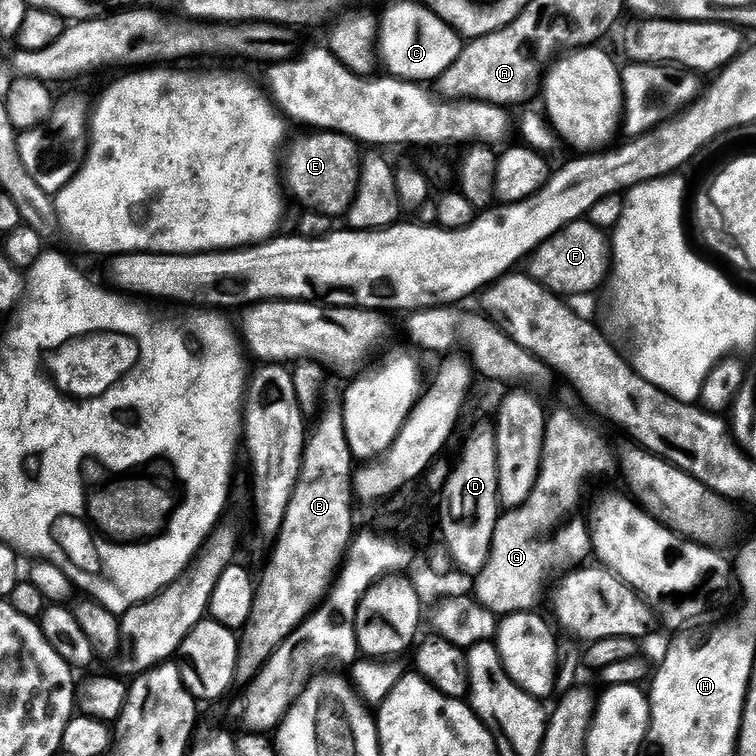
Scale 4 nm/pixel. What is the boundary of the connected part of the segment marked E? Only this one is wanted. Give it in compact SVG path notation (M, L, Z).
M305 132L308 132L305 136L300 136L292 145L287 145L282 156L282 180L287 191L292 191L298 199L313 204L316 207L313 209L321 213L347 213L360 189L361 145L341 132Z

